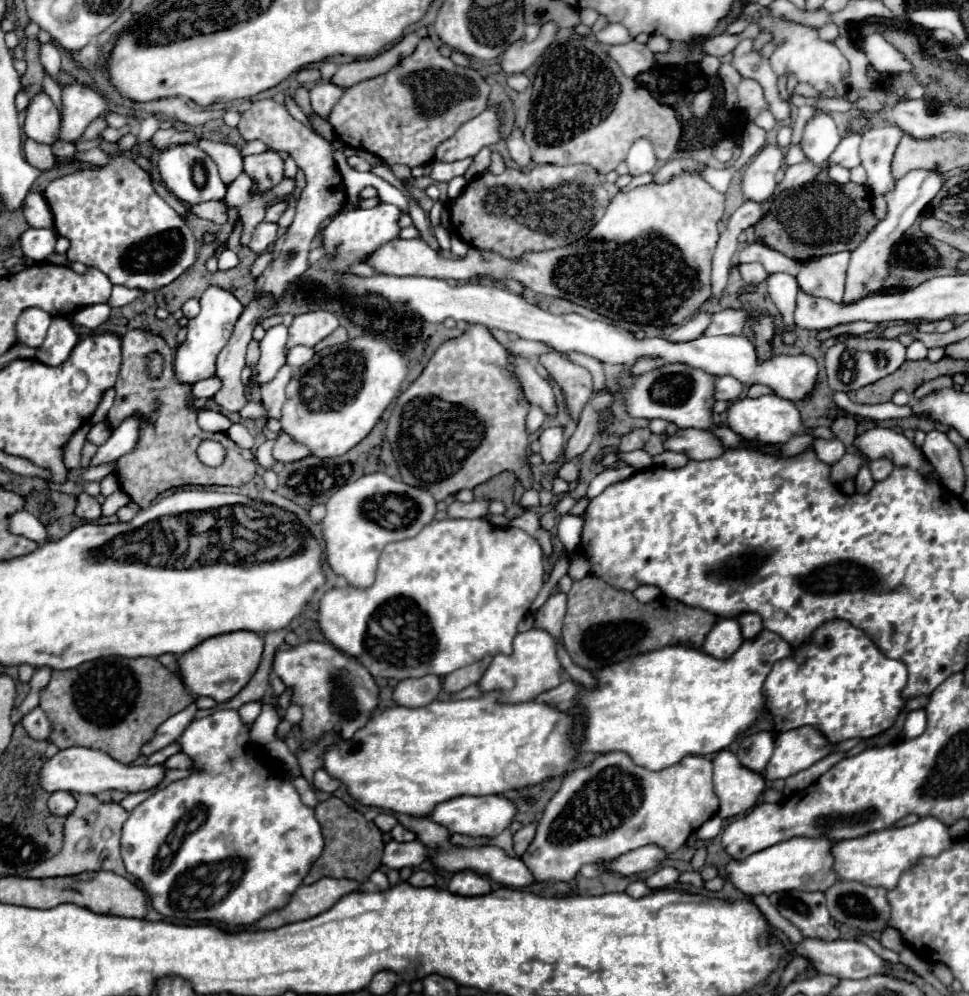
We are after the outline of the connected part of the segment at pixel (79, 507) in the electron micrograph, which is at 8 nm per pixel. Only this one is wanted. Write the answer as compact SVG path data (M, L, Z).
M82 492L78 498L78 504L76 504L76 516L78 518L84 518L88 522L94 522L98 518L102 518L102 506L98 504L98 500L94 496L88 496L86 492Z

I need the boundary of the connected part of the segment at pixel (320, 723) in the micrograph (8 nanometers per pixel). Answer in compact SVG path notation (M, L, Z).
M306 642L306 644L300 644L296 648L280 648L280 650L276 650L274 662L272 662L272 672L288 688L294 688L292 702L300 704L302 710L304 710L304 716L302 716L304 744L310 742L310 740L320 738L324 732L330 732L334 726L340 726L340 734L342 734L344 740L352 738L352 734L356 730L360 730L370 720L372 710L378 704L378 686L376 686L374 678L368 674L368 670L356 658L346 656L344 652L336 650L328 642Z

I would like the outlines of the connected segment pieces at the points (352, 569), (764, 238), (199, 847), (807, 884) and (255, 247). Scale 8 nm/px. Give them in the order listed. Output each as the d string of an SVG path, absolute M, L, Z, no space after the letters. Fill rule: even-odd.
M382 472L366 474L352 484L341 486L326 502L326 516L322 520L322 540L324 540L324 554L326 564L332 568L334 574L342 576L350 586L368 588L374 582L374 572L378 564L378 556L386 544L412 538L416 536L426 524L432 522L436 514L436 502L432 494L420 490L416 486L408 486L402 480L394 480Z
M824 168L818 180L776 198L768 214L754 226L754 236L764 246L778 250L792 260L802 262L812 256L824 256L840 250L854 250L874 228L874 224L876 216L872 212L872 196L868 188L854 182L836 184L826 176Z
M218 710L206 718L200 720L192 720L188 724L188 728L184 730L184 734L180 736L180 744L182 744L182 752L188 754L194 760L194 770L196 774L184 778L184 780L176 780L172 784L168 784L166 788L156 790L148 800L144 800L142 804L138 804L130 818L126 820L124 828L122 828L122 858L124 858L124 866L128 870L128 874L132 874L144 888L144 892L150 898L150 904L154 910L158 910L162 916L168 918L180 918L180 920L216 920L216 922L224 922L224 924L254 924L258 918L262 918L264 914L282 908L290 896L294 894L294 890L302 884L304 876L308 874L310 866L314 864L314 860L322 854L322 846L324 846L324 838L318 826L318 820L314 816L314 810L306 804L302 804L298 792L294 790L294 786L286 780L280 780L272 774L270 766L268 766L268 758L258 752L250 740L248 740L248 726L244 726L240 722L240 716L236 710Z
M790 838L788 842L780 842L766 850L760 850L744 860L732 860L728 864L730 882L748 896L782 892L782 890L802 890L802 892L824 892L836 882L836 874L832 874L832 854L828 854L828 846L832 846L832 838Z
M260 222L260 224L256 226L256 230L252 232L252 238L250 238L248 248L250 248L252 252L262 254L270 244L276 242L276 238L278 238L276 232L278 232L278 224L274 224L274 222Z

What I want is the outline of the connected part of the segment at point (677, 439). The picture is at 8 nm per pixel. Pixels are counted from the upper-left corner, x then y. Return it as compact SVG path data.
M694 428L678 430L672 436L662 434L662 442L664 442L664 450L682 452L692 460L708 460L724 452L720 440L714 434L704 430L694 430Z

